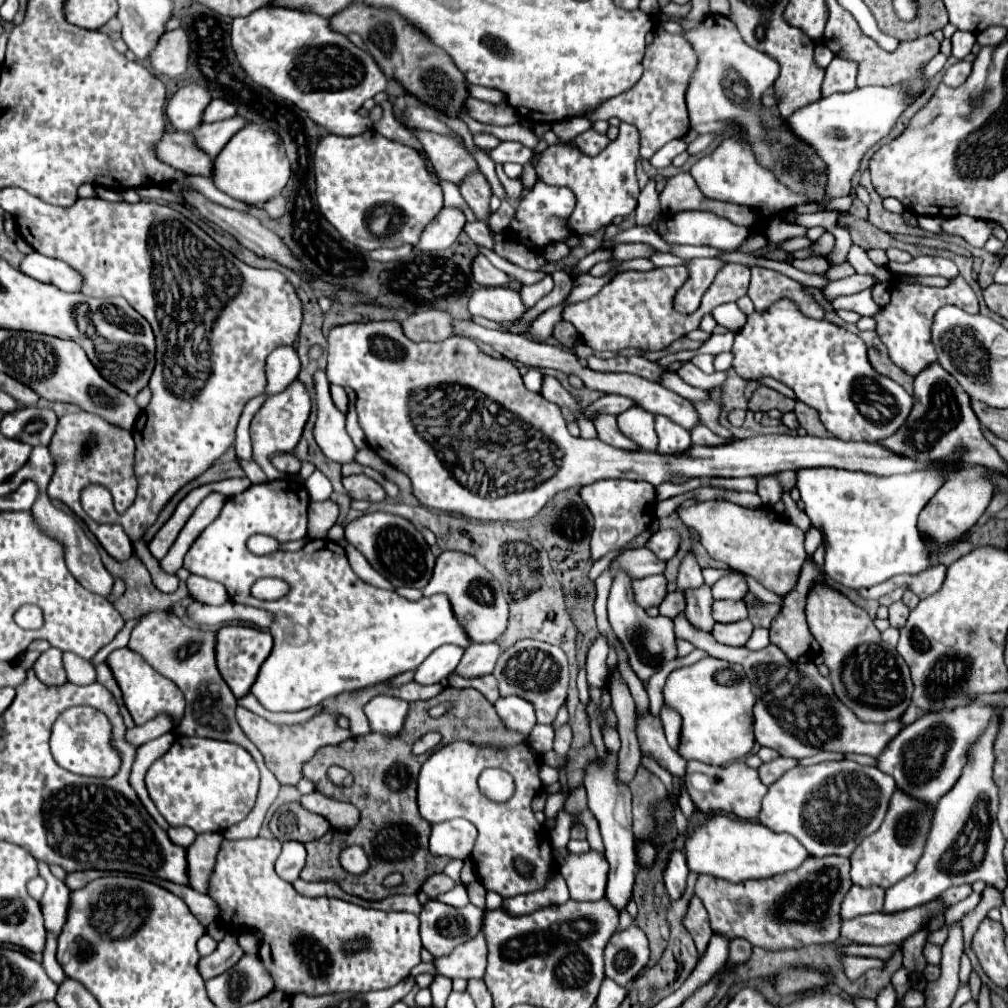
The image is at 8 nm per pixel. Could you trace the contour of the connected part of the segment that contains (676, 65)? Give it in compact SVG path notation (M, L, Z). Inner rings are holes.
M661 27L656 28L652 45L646 47L644 75L640 83L626 91L626 95L618 95L618 99L606 101L602 107L598 107L598 111L594 111L594 115L588 115L588 119L608 121L610 117L618 117L620 121L634 125L640 133L640 156L650 159L668 141L682 139L690 129L684 97L696 63L696 51L682 35L668 33Z

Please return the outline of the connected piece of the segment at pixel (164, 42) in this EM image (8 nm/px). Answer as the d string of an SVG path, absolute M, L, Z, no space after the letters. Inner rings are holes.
M176 29L168 31L168 35L164 35L158 41L158 49L152 51L150 61L158 73L178 77L188 69L188 57L190 57L188 33L184 29Z

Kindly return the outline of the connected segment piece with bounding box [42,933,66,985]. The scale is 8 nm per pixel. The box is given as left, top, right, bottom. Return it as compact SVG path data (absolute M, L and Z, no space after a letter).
M48 933L48 941L46 941L46 947L44 947L44 959L42 959L42 965L46 969L48 976L51 976L52 981L57 985L60 985L66 978L66 975L58 965L56 961L56 937L52 933Z

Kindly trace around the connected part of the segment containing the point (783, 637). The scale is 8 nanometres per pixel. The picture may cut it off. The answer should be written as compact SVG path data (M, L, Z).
M808 561L804 563L802 575L798 579L798 587L784 597L782 611L772 621L770 627L770 643L780 647L786 653L786 657L794 663L798 663L802 657L812 659L818 655L818 645L812 645L814 637L808 631L806 615L804 615L808 589L818 571L820 567L816 563L808 563Z

